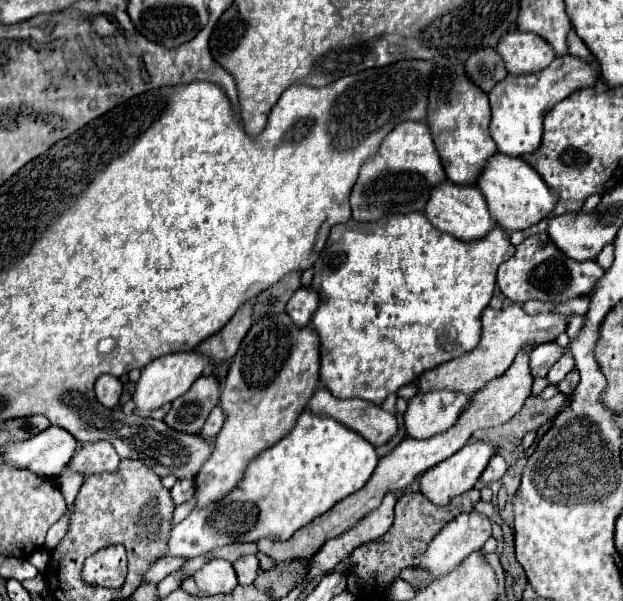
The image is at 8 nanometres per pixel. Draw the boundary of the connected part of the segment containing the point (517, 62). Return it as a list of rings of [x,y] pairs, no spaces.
[[[523,31],[507,33],[499,39],[495,49],[503,57],[507,71],[513,75],[537,73],[557,57],[543,37]]]

